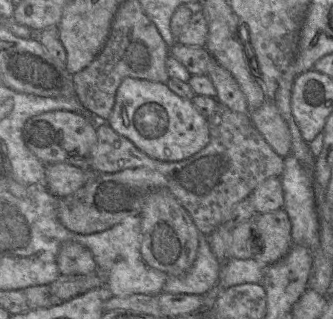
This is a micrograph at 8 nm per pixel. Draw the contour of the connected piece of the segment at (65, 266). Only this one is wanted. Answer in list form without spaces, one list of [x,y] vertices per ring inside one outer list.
[[[73,241],[61,246],[57,264],[60,275],[85,275],[97,272],[97,264],[92,252]]]

